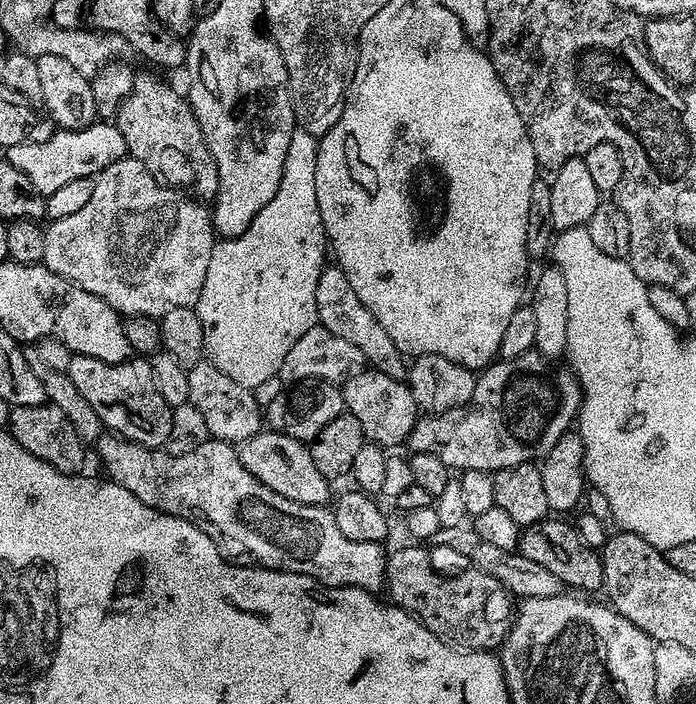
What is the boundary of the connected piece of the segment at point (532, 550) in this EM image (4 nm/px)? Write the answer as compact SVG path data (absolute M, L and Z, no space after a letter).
M545 518L539 524L529 524L520 533L519 551L533 562L539 562L545 570L550 570L561 585L570 587L580 594L596 594L604 586L604 558L597 549L586 546L578 530L564 518Z

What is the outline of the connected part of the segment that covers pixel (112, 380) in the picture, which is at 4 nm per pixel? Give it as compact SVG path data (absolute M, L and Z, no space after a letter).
M73 354L67 374L70 382L78 386L78 394L94 406L94 414L98 414L101 425L109 433L125 436L130 442L147 448L163 448L170 436L173 409L166 398L158 394L158 386L154 386L154 370L147 359L129 358L111 364Z

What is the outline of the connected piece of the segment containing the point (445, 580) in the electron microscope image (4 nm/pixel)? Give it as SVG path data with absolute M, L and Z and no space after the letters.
M427 547L400 548L388 558L387 599L421 620L440 639L464 650L496 650L512 629L514 597L490 574L475 566L457 576L443 576L432 565Z

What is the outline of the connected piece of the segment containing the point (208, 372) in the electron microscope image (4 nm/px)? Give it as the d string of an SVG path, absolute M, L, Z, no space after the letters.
M207 362L195 364L188 369L188 381L190 382L188 403L202 414L211 439L225 440L230 445L239 446L245 440L249 440L255 432L261 431L262 409L253 389L234 382L234 378L226 378L222 370Z

